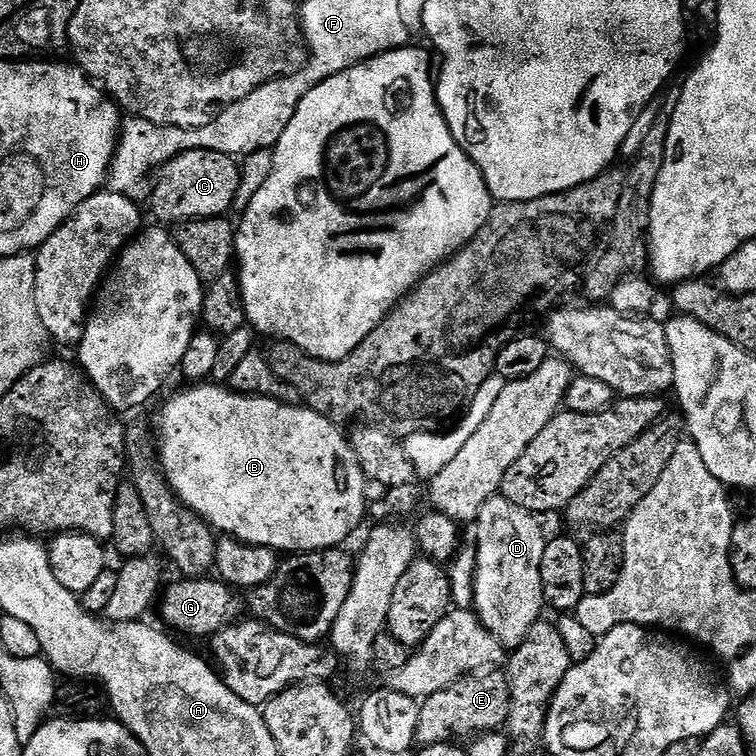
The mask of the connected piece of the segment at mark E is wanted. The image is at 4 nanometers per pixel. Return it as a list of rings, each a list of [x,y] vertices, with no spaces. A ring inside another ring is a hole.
[[[503,671],[496,672],[493,676],[484,675],[488,674],[465,676],[448,688],[438,690],[438,694],[423,697],[418,714],[417,745],[452,742],[457,739],[455,736],[460,736],[463,732],[496,730],[505,723],[512,693],[508,688],[507,675]]]

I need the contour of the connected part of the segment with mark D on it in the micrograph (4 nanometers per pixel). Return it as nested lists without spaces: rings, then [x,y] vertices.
[[[494,495],[481,508],[476,516],[474,528],[476,528],[476,573],[474,574],[474,598],[472,603],[474,611],[484,624],[484,629],[495,640],[499,640],[505,646],[515,646],[526,638],[528,631],[541,619],[545,611],[546,601],[542,590],[542,550],[546,543],[546,535],[540,529],[540,524],[535,515],[527,512],[522,506],[510,502],[505,496]]]

